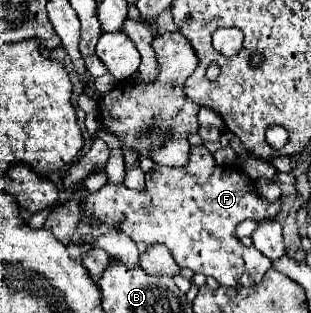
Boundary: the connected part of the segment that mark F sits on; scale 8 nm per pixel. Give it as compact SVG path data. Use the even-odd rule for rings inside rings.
M193 146L185 166L157 164L151 172L145 172L143 192L129 190L123 182L107 182L101 190L87 194L79 204L81 218L71 244L85 256L93 248L95 238L111 230L121 230L137 244L139 252L163 244L179 268L211 276L221 286L257 286L273 262L257 248L245 248L235 236L235 228L243 220L275 218L281 204L281 200L263 200L243 170L221 166L205 146ZM89 218L95 218L97 224L89 224Z

